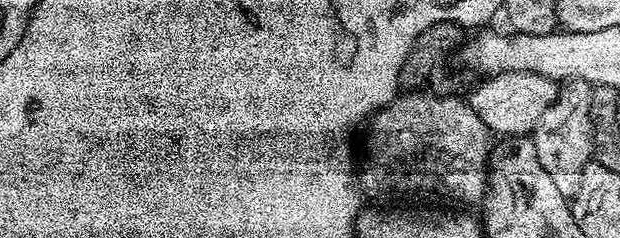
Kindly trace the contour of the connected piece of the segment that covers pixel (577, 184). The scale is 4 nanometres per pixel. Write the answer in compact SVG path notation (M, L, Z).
M567 81L559 88L559 94L541 115L533 132L537 161L553 177L553 185L569 201L581 189L583 168L593 159L593 126L591 121L592 84L582 81Z

